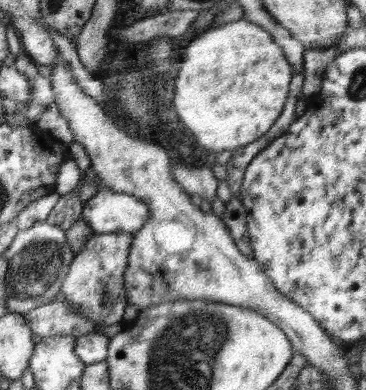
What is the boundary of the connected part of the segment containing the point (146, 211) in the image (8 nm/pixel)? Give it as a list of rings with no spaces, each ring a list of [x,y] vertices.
[[[100,188],[83,204],[81,218],[95,233],[140,230],[149,219],[150,209],[138,197]]]

